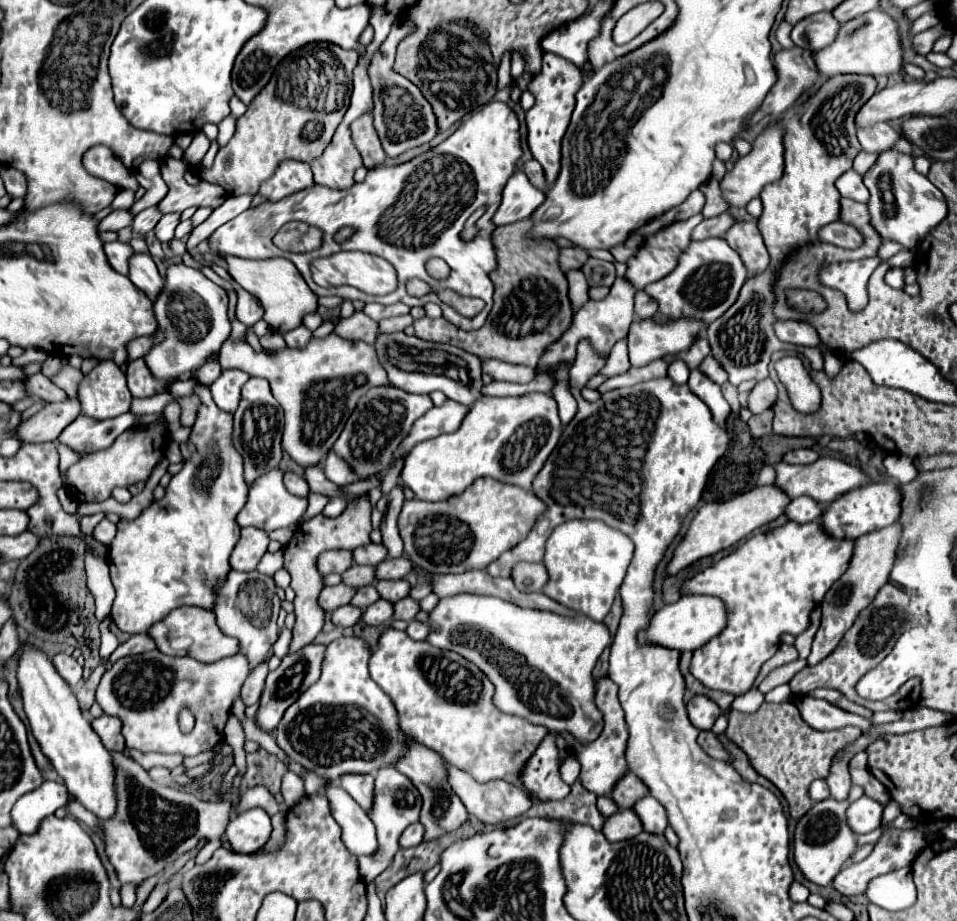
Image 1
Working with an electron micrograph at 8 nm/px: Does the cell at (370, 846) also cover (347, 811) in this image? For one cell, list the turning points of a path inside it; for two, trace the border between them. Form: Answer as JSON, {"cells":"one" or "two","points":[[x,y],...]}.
{"cells":"one","points":[[356,829]]}

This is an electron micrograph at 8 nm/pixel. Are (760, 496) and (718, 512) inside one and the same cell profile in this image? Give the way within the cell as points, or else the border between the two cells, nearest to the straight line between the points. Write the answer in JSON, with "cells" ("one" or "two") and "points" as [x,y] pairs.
{"cells":"one","points":[[739,507]]}

